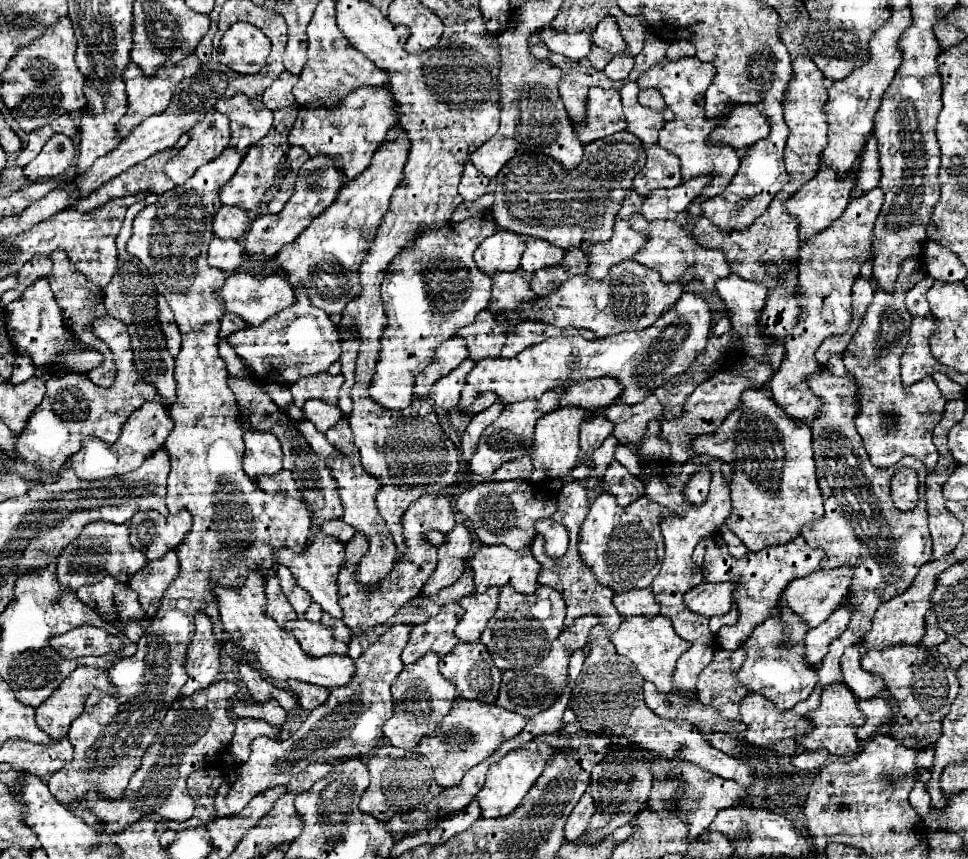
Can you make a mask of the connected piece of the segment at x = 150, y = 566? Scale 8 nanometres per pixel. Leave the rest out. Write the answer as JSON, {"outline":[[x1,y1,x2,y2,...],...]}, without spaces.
{"outline":[[170,549,158,561,148,561,144,569,132,575,130,587,138,593,138,603,146,613,146,619,152,619,158,613,158,601,164,597,166,589,178,575,178,557]]}

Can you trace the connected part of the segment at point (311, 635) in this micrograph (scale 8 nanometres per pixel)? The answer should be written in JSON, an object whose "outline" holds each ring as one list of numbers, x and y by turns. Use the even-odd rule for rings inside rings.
{"outline":[[298,617,294,621,286,621,284,629,292,633,302,649,310,655,332,655,332,653,348,653,348,645,334,639,332,631,324,627,322,623,308,621,304,617]]}

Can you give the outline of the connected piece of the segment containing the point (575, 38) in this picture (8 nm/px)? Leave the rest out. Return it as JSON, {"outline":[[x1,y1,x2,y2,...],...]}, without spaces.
{"outline":[[544,27,540,33,542,41,546,43,546,47,554,53,562,53,568,59,580,61,584,57,588,57,590,49,592,49,592,39,586,33,574,33,574,35,560,35,550,27]]}

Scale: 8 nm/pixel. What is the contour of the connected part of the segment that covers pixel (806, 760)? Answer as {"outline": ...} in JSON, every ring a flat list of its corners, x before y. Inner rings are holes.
{"outline":[[816,749,816,751,800,751,792,757,792,765,800,771,814,771,828,763,828,751]]}

